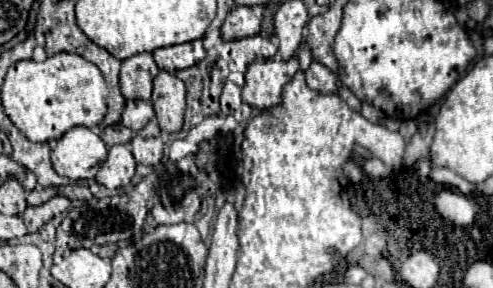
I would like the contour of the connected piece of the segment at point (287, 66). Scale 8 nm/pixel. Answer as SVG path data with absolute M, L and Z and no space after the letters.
M279 53L272 60L255 62L249 66L243 86L243 102L257 110L273 108L283 102L281 90L299 70L299 60L284 61Z

